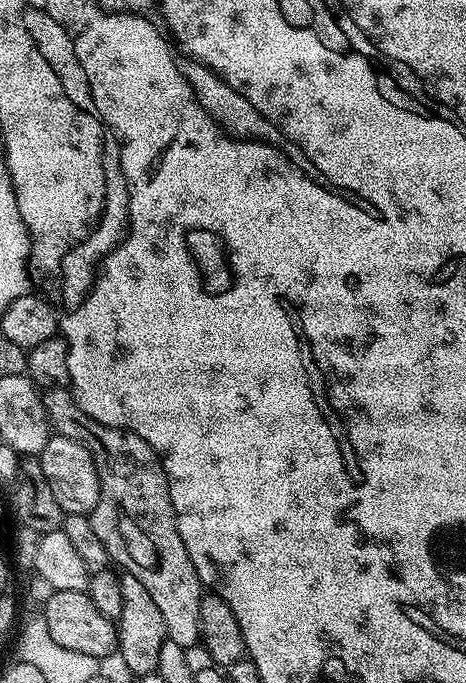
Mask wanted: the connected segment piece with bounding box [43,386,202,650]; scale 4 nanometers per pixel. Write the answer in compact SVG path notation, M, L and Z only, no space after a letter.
M67 387L47 389L43 397L51 431L86 446L94 458L100 479L100 501L92 507L90 519L94 534L108 551L109 561L121 564L124 572L134 574L150 590L154 606L162 610L162 628L167 639L183 648L195 649L200 644L198 606L202 585L178 534L176 511L159 454L138 434L108 428L90 418L77 406Z

